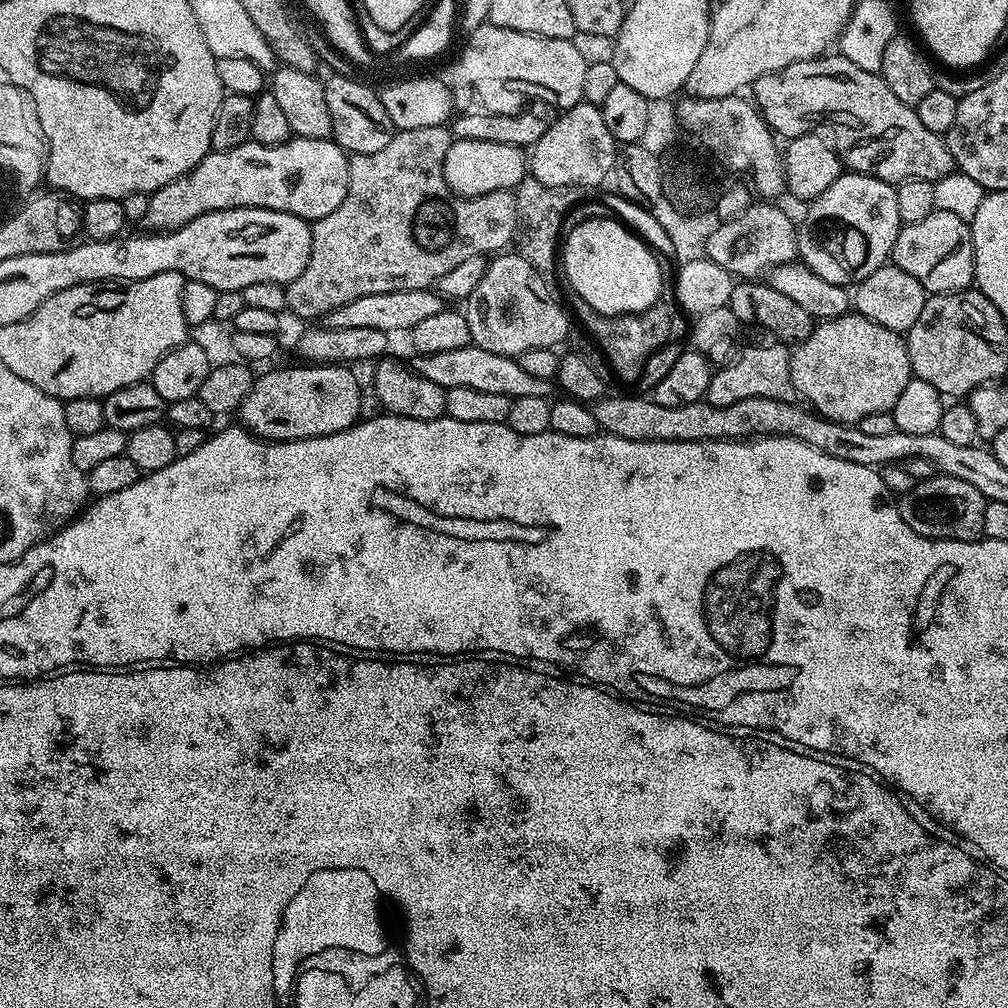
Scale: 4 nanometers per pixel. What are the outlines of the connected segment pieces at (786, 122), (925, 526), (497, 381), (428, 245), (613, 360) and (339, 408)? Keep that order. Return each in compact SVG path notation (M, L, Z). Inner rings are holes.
M825 54L814 60L794 62L777 72L762 74L762 78L751 85L750 96L777 137L804 136L808 132L824 130L820 128L829 128L832 131L831 143L840 153L843 167L863 176L873 176L895 186L910 178L935 182L954 171L952 155L941 133L926 130L918 119L915 107L902 102L902 98L894 98L894 90L886 86L879 72L858 70L858 66L854 66L854 62L845 56Z
M939 474L931 476L928 480L919 481L908 492L901 492L898 496L898 507L902 514L902 522L910 526L919 536L929 536L931 540L979 540L984 536L984 519L986 506L982 493L974 490L970 482L962 482L962 478L950 478Z
M470 343L459 350L442 350L438 354L417 355L416 361L410 364L411 371L416 375L434 382L434 386L443 388L457 388L470 386L470 390L483 390L490 394L506 394L513 400L526 398L530 394L535 396L548 396L549 381L542 378L533 378L527 370L518 366L516 357L494 354L494 350L482 350L482 346Z
M445 125L422 126L422 130L397 131L390 138L382 150L375 154L349 155L348 158L348 189L346 198L342 198L342 206L334 210L334 214L326 214L326 218L315 221L312 224L312 245L310 246L310 262L306 262L306 270L298 274L286 285L284 293L288 303L287 311L293 312L296 316L308 320L304 322L316 322L319 318L327 318L331 312L338 310L338 306L346 306L346 302L354 302L354 298L366 298L366 294L386 294L390 290L422 290L423 288L432 288L442 274L450 274L458 262L465 258L474 258L475 256L487 257L489 254L499 253L507 249L512 243L512 235L516 229L516 198L512 192L491 192L481 196L458 196L455 192L448 189L448 183L444 177L444 159L446 150L452 145L453 135Z
M569 291L567 295L567 307L571 315L575 319L577 316L584 323L581 324L583 331L592 337L607 367L612 367L613 374L628 384L634 383L643 374L644 367L652 360L652 355L672 336L672 323L676 320L677 309L671 299L668 301L667 298L661 298L646 310L632 312L628 316L603 316L598 310L594 310L594 306L582 302L577 292Z
M308 364L304 368L276 368L265 376L257 375L252 381L250 394L242 402L238 413L239 423L261 440L305 440L311 436L329 436L351 428L361 419L360 384L348 366L339 364Z

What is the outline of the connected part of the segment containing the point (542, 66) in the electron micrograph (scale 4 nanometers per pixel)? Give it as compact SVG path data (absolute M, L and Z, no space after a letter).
M487 22L466 40L450 79L452 102L460 112L473 111L472 96L483 111L502 114L520 111L520 96L528 96L529 101L540 100L556 110L572 108L583 101L582 85L586 83L589 61L584 60L572 40L522 34Z

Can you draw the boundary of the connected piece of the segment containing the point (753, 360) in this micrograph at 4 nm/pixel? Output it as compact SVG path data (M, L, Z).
M768 343L772 344L752 344L749 348L748 345L741 347L736 359L729 364L717 367L712 373L712 381L708 387L707 403L713 406L734 406L734 402L742 402L742 398L774 398L775 400L795 401L798 393L790 372L792 353L783 343Z

